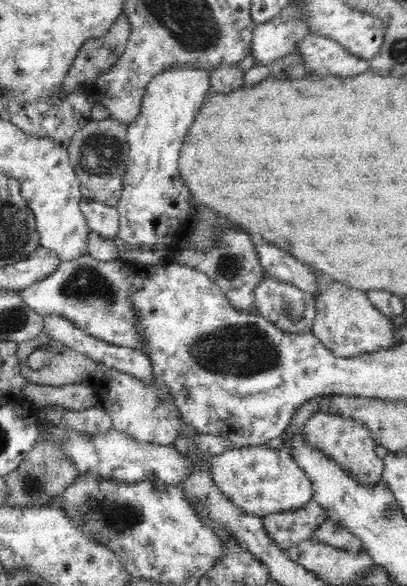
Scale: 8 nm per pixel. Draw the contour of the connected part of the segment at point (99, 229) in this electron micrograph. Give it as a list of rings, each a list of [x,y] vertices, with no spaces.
[[[94,200],[84,201],[82,206],[89,217],[93,233],[106,239],[116,239],[120,231],[120,212],[117,206],[109,206]]]

